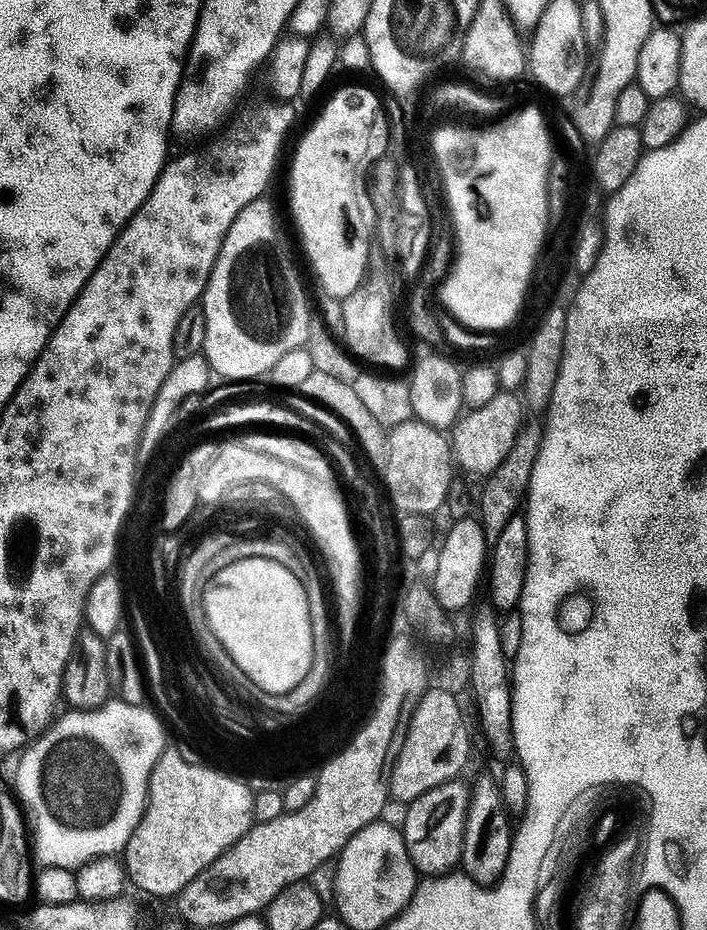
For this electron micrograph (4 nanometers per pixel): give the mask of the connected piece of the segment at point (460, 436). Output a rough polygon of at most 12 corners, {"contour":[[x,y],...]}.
{"contour":[[516,392],[471,409],[450,439],[454,464],[487,478],[526,423]]}

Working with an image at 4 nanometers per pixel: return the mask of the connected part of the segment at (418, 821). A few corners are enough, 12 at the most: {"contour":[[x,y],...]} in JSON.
{"contour":[[453,782],[407,805],[417,873],[461,867],[470,788]]}

